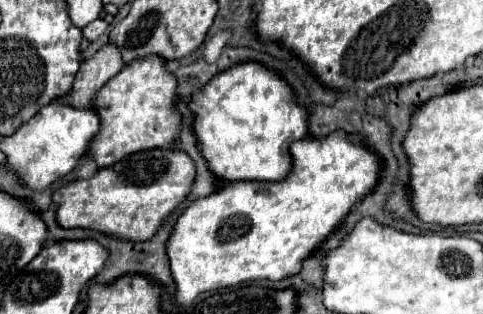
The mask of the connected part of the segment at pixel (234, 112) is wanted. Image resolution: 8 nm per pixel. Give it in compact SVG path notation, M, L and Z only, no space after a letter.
M240 62L214 76L200 92L192 96L190 108L194 112L194 132L198 146L216 178L226 182L238 180L284 180L292 168L290 146L310 134L310 114L298 104L294 88L272 68L260 62Z

